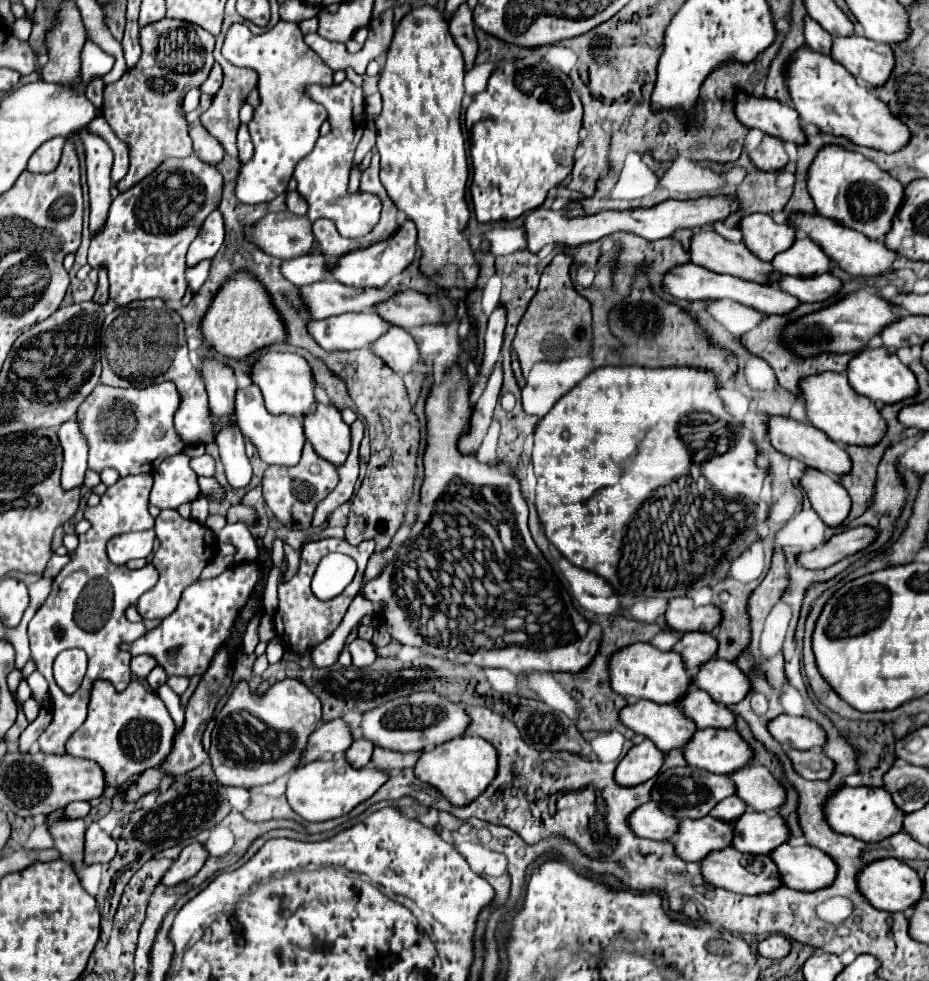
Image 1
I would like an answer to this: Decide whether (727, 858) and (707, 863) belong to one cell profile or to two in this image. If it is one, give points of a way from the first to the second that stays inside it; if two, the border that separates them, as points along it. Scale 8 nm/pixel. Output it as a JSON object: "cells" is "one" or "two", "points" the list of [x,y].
{"cells":"one","points":[[709,860]]}

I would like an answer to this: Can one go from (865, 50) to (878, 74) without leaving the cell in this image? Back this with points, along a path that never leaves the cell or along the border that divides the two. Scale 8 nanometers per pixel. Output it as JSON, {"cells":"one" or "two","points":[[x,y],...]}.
{"cells":"one","points":[[869,63]]}

